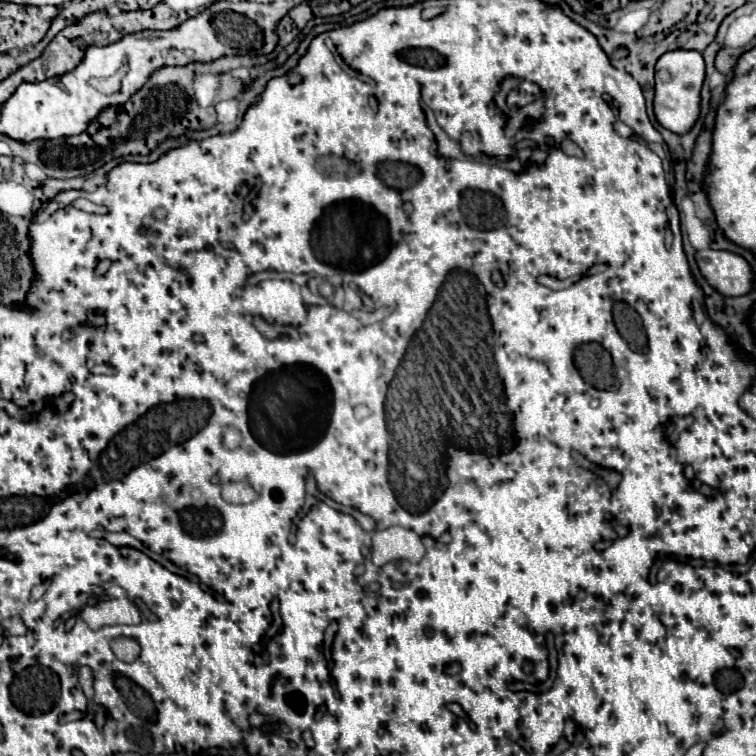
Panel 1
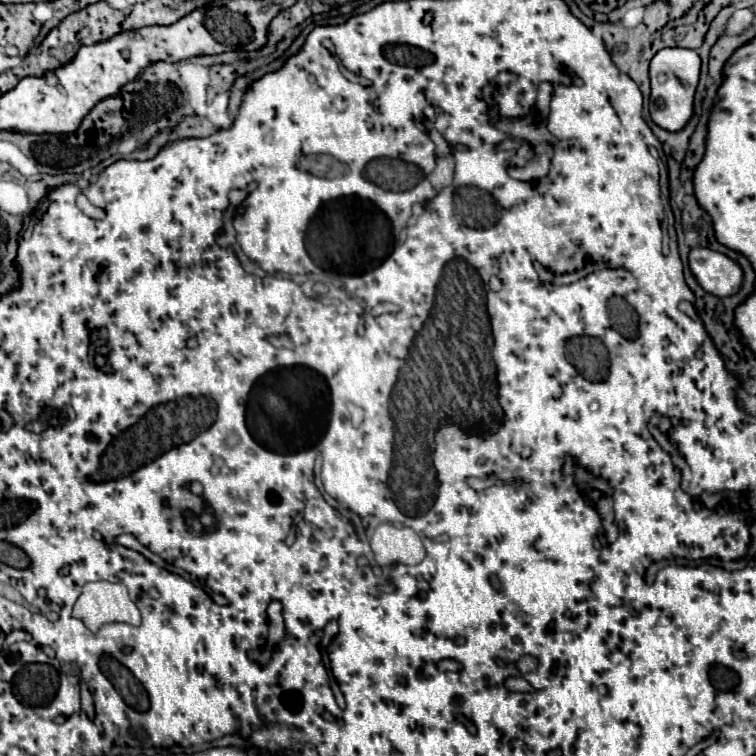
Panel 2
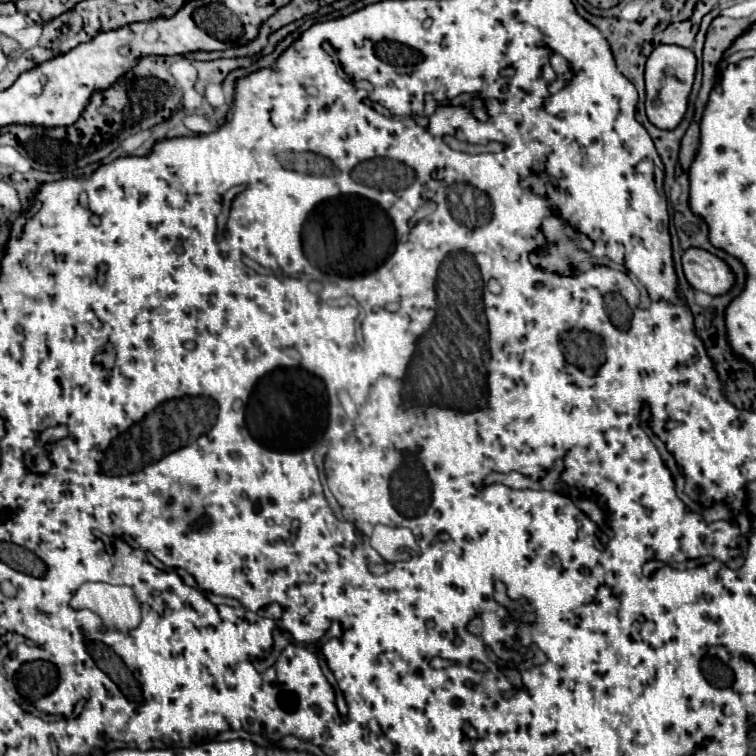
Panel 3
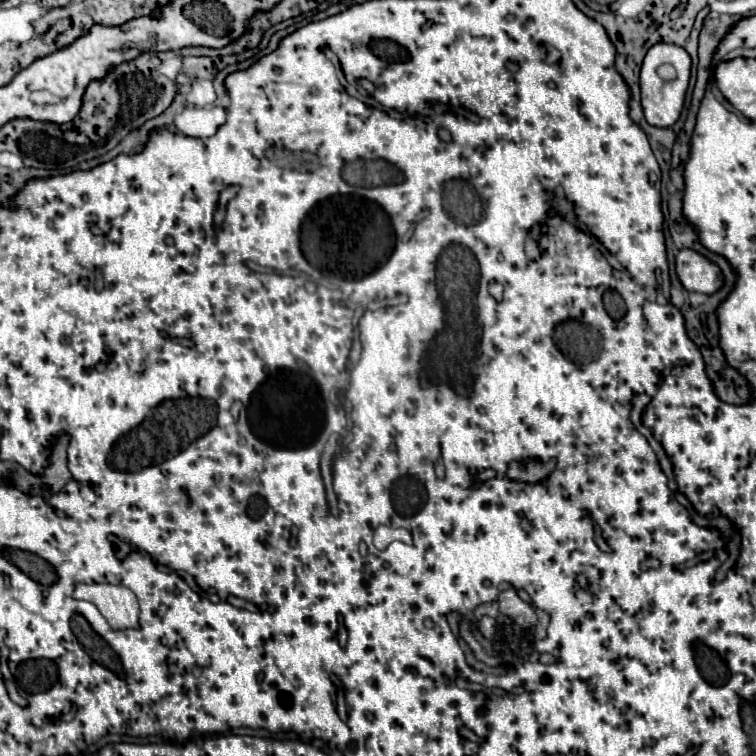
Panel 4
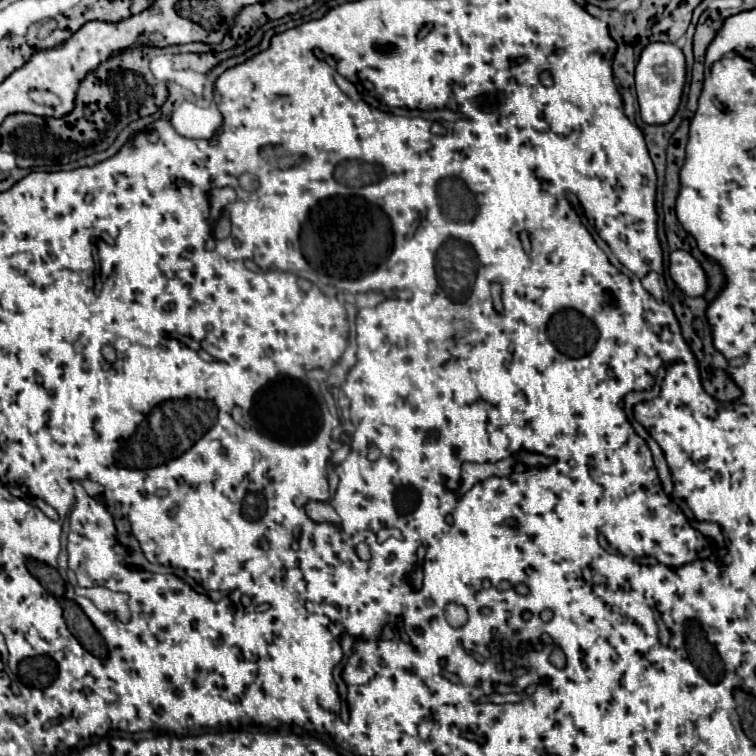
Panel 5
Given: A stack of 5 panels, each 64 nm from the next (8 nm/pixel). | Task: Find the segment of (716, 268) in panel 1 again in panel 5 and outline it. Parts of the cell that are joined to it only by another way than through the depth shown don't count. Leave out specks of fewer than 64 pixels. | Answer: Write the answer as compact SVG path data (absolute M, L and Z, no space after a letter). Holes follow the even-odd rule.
M674 250L670 254L670 276L686 296L702 296L708 290L706 272L686 250Z

